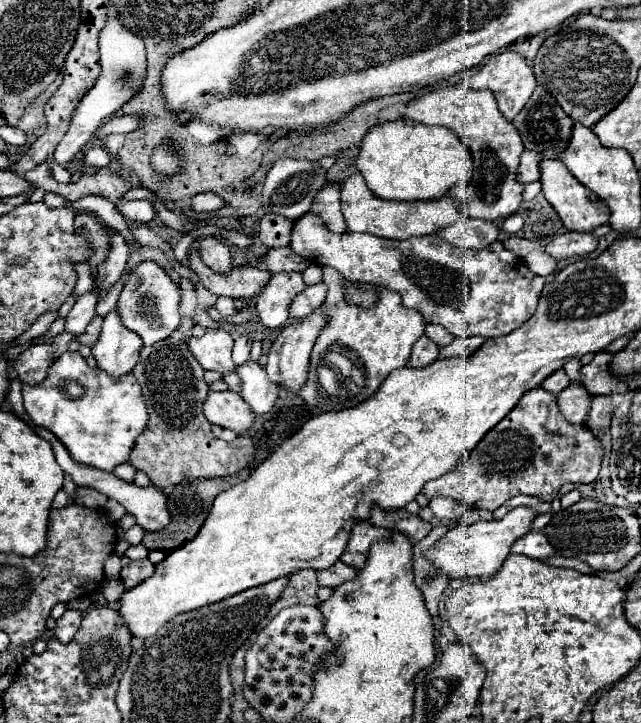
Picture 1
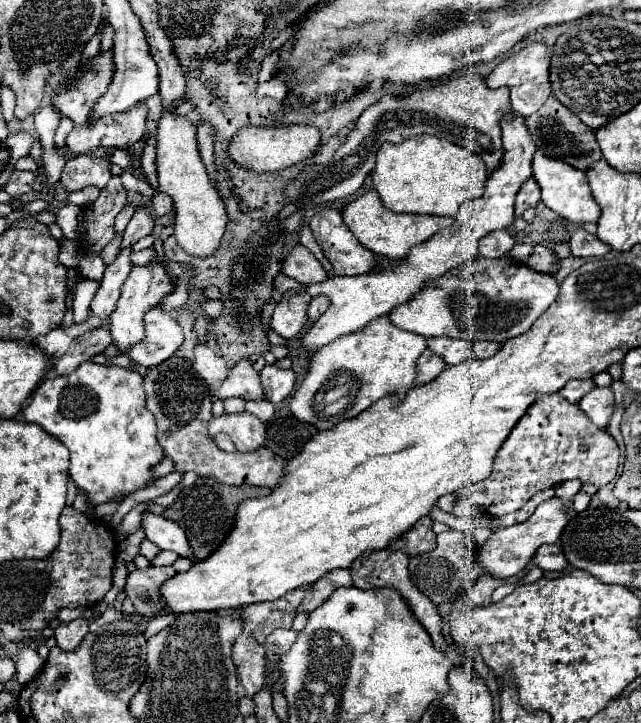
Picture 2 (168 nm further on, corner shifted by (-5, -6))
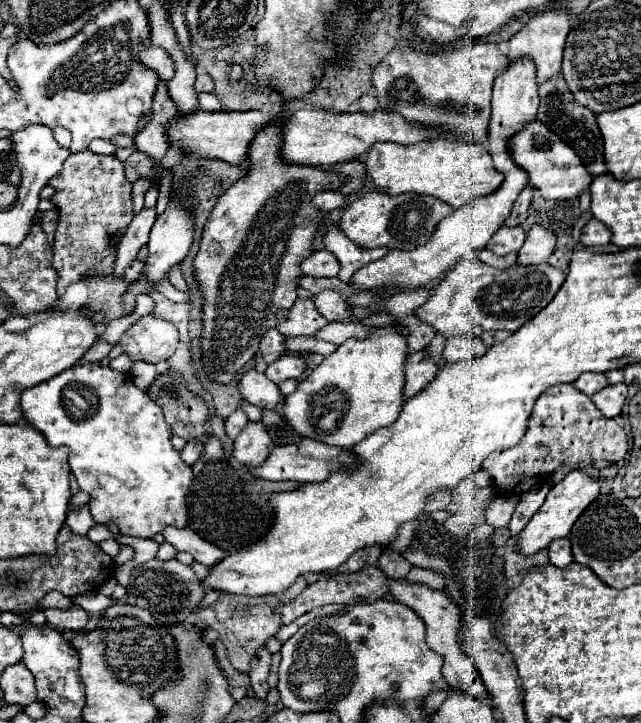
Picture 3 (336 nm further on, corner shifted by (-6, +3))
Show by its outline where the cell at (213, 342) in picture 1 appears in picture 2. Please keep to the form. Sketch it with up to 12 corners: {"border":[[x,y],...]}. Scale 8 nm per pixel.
{"border":[[239,359],[213,387],[217,397],[265,399],[259,373]]}

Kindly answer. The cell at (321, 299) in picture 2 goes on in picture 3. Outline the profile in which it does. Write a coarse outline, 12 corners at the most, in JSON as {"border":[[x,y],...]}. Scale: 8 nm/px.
{"border":[[338,292],[314,296],[318,312],[330,322],[352,316]]}

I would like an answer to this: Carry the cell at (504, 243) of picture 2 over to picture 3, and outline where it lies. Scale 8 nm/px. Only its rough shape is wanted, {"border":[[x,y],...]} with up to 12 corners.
{"border":[[502,226],[488,242],[498,256],[518,252],[526,240],[524,230]]}

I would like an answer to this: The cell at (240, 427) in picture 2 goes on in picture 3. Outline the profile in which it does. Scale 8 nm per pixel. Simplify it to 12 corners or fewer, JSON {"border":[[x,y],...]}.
{"border":[[250,422],[234,440],[234,458],[260,466],[274,448],[264,424]]}

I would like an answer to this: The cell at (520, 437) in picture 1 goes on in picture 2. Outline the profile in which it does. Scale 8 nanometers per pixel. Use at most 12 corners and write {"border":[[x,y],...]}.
{"border":[[541,397],[491,475],[459,489],[491,517],[581,479],[601,489],[619,447],[577,405]]}

